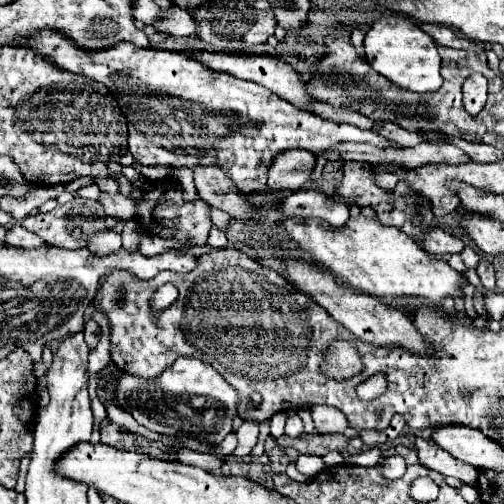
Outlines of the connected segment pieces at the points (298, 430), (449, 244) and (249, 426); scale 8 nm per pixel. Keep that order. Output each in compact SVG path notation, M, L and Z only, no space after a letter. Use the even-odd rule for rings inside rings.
M291 414L287 418L287 424L285 424L285 432L283 434L285 436L293 436L293 438L297 438L297 436L303 434L303 422L301 422L301 418L297 414Z
M431 228L423 242L421 242L423 250L427 250L427 254L431 256L441 256L441 254L453 254L453 252L461 252L463 242L455 236L451 236L449 232L443 232L441 228Z
M243 422L243 426L237 432L237 448L233 450L233 456L247 456L251 448L257 444L257 434L259 434L259 424L257 422Z

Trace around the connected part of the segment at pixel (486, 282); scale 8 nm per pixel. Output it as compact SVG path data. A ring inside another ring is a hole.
M487 260L479 262L479 278L481 278L481 284L485 286L485 290L495 288L495 272L493 272L491 262L487 262Z

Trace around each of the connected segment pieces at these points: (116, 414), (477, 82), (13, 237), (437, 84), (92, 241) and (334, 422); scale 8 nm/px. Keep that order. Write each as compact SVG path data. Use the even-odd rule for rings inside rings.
M107 402L105 404L107 417L113 422L126 427L131 432L135 432L141 436L145 436L150 440L159 440L162 435L156 432L151 432L144 426L139 425L136 420L129 414L129 412L123 410L122 408L116 406L112 402Z
M479 72L471 74L463 82L463 104L467 112L475 116L481 112L481 108L487 100L487 78Z
M19 222L13 224L9 230L7 230L7 236L5 236L5 246L21 246L21 248L39 248L39 246L45 246L45 242L29 232L27 228L23 228Z
M391 14L377 20L365 36L363 50L365 50L365 60L373 66L375 72L383 74L387 80L395 82L397 86L403 86L405 90L417 94L437 92L443 84L443 78L439 74L441 58L437 52L437 44L409 18Z
M103 230L103 232L95 234L93 238L89 238L87 248L93 250L93 252L97 252L97 254L101 254L101 256L105 256L111 250L119 250L121 248L121 238L113 230Z
M311 406L311 418L315 422L315 428L321 434L343 434L347 432L347 418L331 406Z

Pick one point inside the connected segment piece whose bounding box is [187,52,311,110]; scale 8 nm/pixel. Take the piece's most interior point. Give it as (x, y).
(274, 74)

